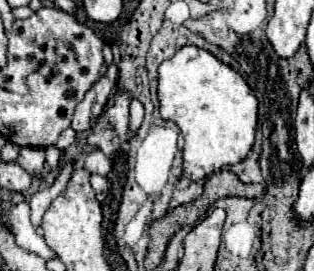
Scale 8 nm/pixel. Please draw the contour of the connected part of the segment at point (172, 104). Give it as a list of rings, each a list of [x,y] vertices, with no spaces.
[[[183,46],[159,66],[159,112],[165,122],[175,122],[183,134],[183,172],[193,182],[229,164],[241,162],[255,140],[257,98],[245,80],[207,50]]]

